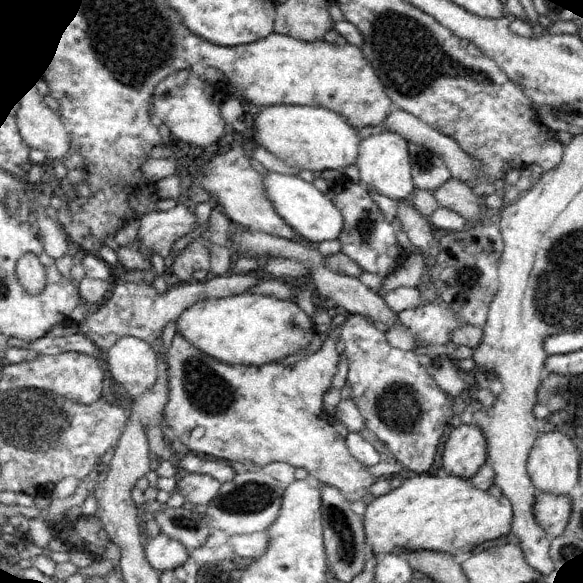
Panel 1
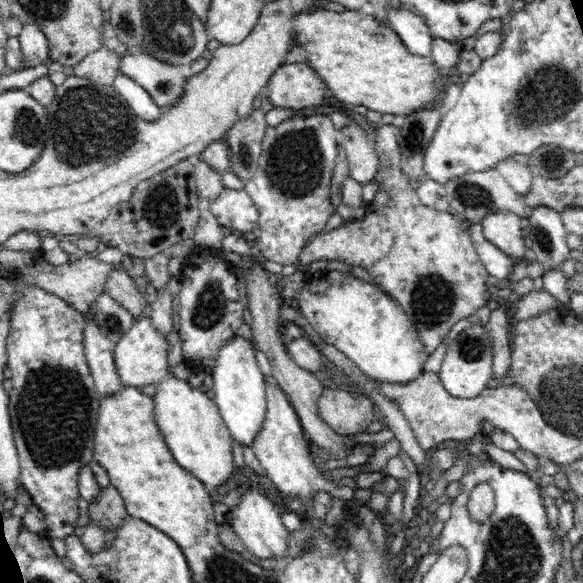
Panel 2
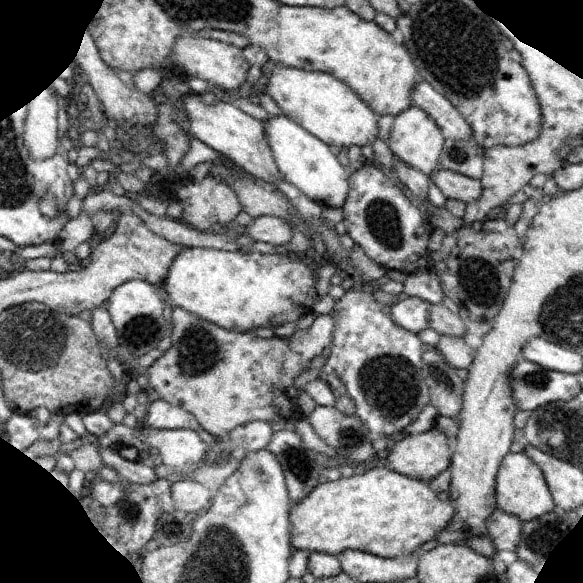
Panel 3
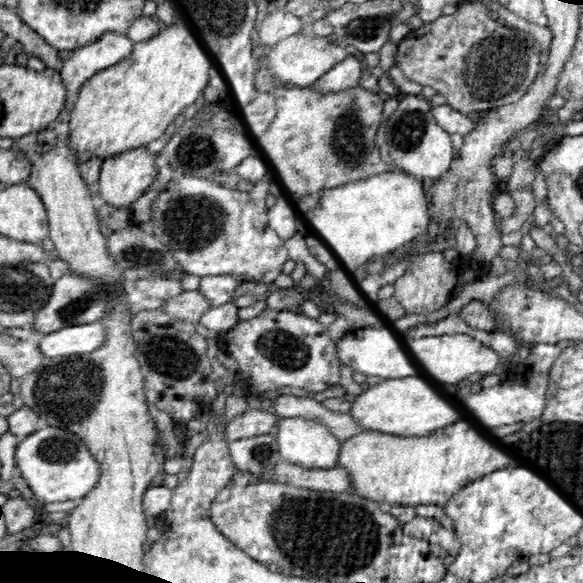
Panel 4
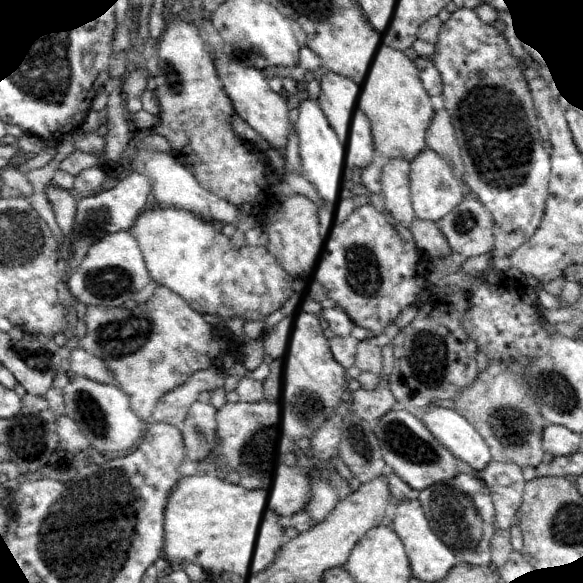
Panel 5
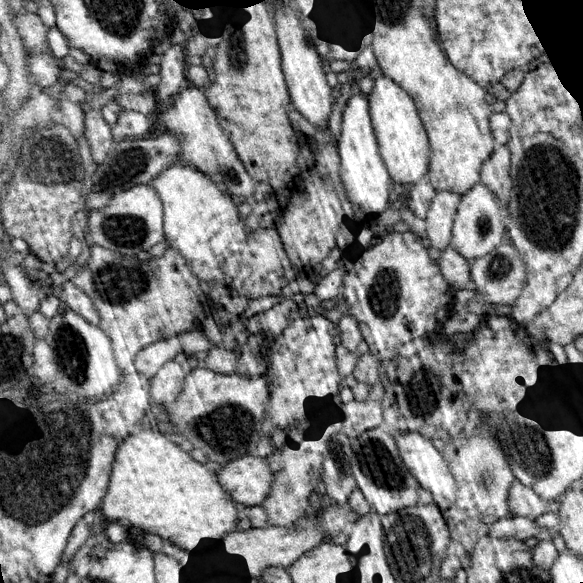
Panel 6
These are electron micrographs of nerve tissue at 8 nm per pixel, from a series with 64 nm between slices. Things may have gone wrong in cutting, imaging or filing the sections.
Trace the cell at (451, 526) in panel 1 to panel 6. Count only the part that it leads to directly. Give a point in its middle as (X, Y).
(154, 484)

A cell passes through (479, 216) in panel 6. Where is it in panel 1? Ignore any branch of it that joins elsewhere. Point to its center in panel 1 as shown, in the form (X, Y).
(383, 161)

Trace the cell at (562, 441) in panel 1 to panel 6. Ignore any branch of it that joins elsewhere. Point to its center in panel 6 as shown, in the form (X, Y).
(323, 575)

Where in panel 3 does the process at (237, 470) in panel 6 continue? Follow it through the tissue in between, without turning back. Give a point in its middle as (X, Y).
(424, 455)

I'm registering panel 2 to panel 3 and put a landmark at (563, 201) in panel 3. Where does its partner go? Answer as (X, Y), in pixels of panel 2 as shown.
(47, 227)

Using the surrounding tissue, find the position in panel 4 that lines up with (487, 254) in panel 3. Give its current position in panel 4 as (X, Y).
(181, 386)

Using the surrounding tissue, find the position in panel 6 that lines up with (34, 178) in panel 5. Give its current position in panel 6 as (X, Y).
(82, 108)

